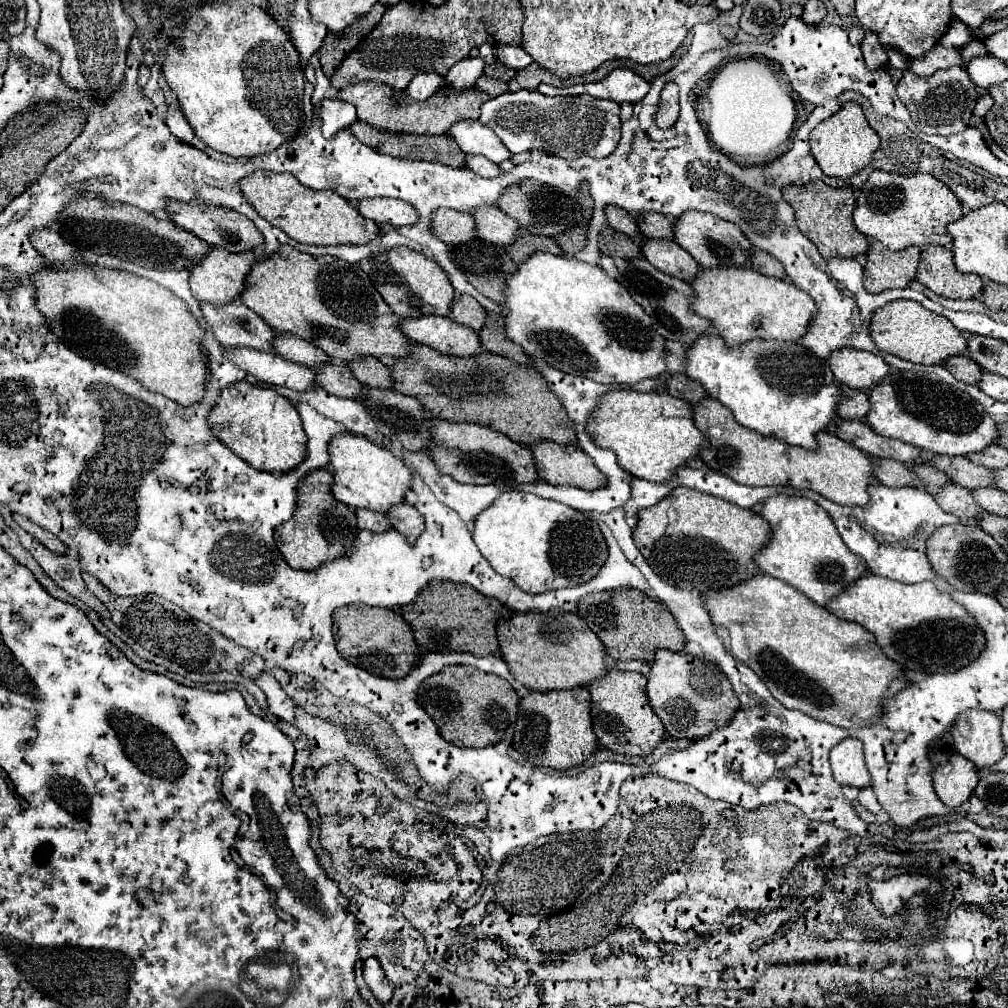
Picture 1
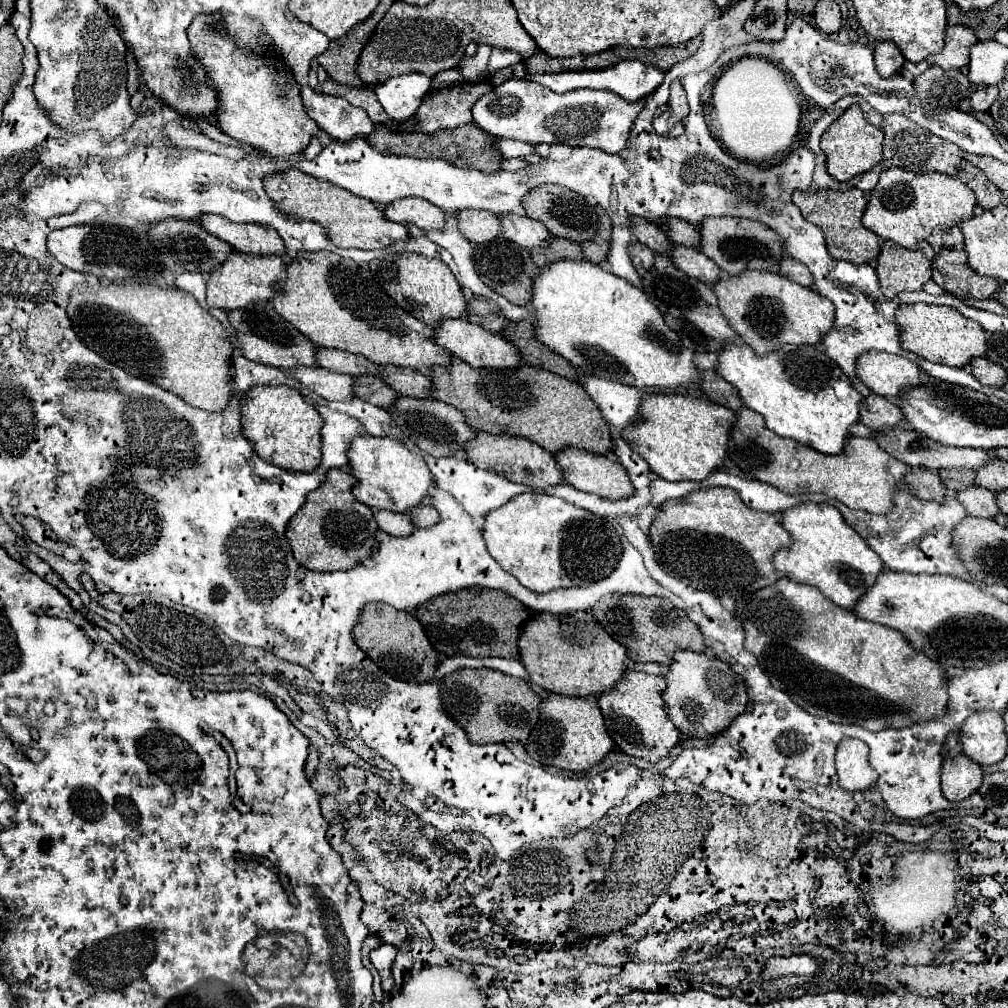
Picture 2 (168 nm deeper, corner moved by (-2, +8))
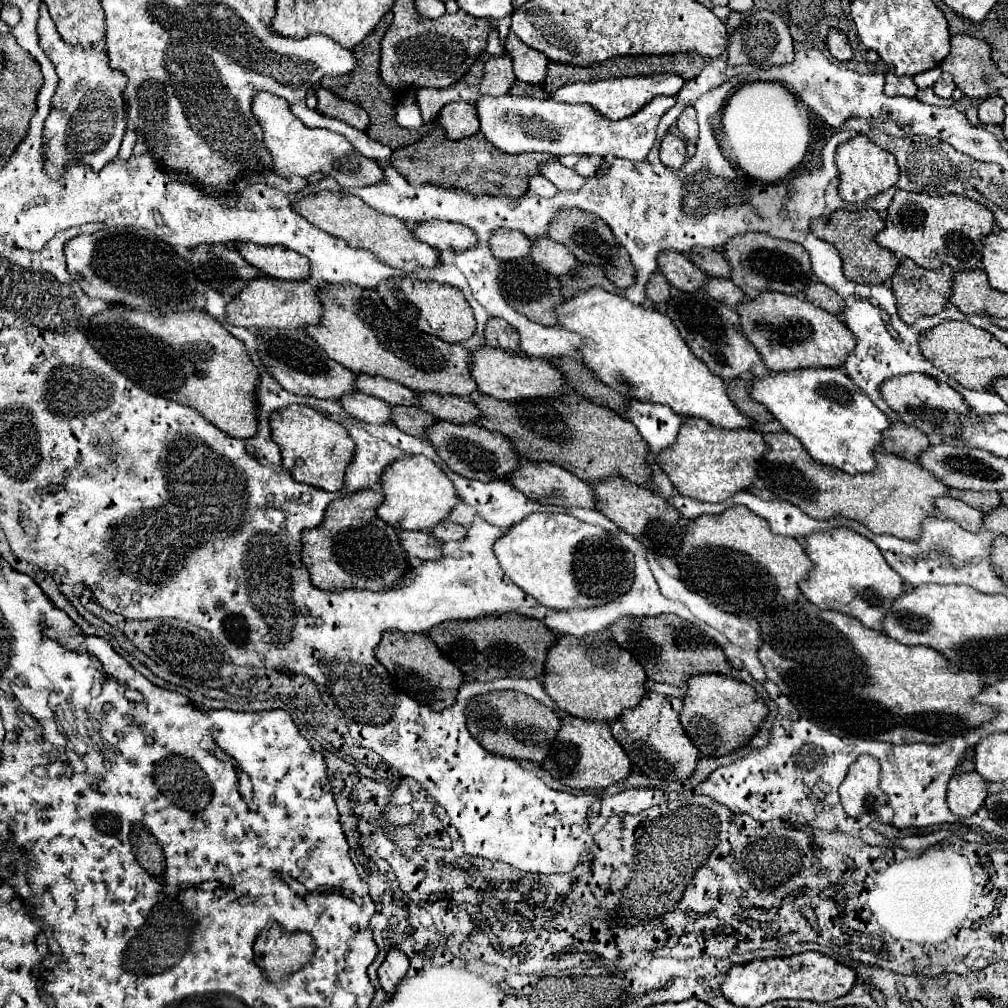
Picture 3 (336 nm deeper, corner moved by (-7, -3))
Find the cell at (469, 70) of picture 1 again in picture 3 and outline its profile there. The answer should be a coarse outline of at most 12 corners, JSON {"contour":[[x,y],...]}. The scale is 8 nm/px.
{"contour":[[492,29],[488,35],[488,51],[492,57],[504,53],[498,31]]}

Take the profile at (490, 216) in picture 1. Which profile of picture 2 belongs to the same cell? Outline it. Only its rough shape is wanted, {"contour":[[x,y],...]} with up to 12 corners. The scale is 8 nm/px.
{"contour":[[499,214],[503,236],[529,248],[549,238],[541,222],[527,216]]}

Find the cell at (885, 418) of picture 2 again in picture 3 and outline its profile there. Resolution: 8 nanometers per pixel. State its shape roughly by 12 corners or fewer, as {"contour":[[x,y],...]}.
{"contour":[[906,423],[882,433],[886,453],[914,463],[930,447],[928,437]]}

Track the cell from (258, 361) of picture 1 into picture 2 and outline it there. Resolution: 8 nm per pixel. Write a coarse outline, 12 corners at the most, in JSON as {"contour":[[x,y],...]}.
{"contour":[[321,366],[289,368],[325,400],[353,398],[353,380]]}

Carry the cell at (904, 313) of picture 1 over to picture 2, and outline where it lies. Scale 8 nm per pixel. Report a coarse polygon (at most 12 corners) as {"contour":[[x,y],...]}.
{"contour":[[947,306],[895,312],[907,352],[945,366],[983,356],[985,330]]}

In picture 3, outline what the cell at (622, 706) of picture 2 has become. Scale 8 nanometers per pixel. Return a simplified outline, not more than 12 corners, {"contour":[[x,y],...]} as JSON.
{"contour":[[648,693],[610,725],[634,771],[686,781],[682,699]]}

